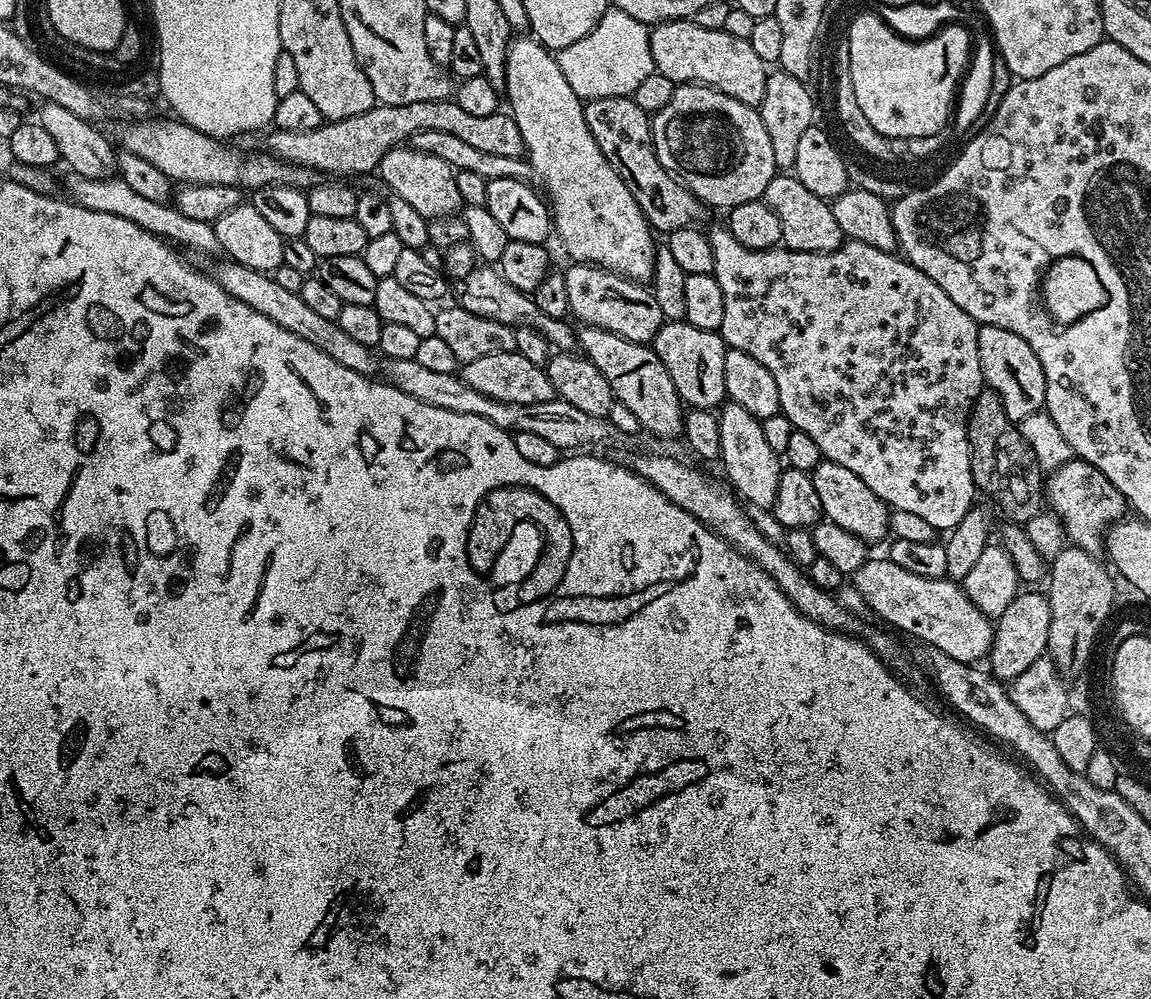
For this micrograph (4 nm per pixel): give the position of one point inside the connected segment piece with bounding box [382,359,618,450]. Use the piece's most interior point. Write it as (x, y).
(569, 428)

